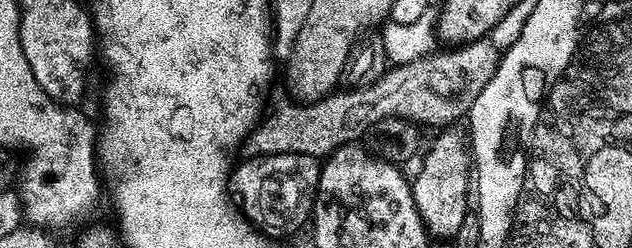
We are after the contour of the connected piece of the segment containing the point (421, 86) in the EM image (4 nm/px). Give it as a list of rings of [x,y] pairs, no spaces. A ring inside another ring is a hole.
[[[485,36],[468,44],[455,47],[450,52],[419,57],[416,62],[393,65],[382,77],[371,85],[358,89],[338,90],[324,99],[315,100],[310,104],[293,102],[280,105],[263,117],[258,127],[247,136],[244,150],[249,157],[266,155],[268,153],[302,153],[318,159],[325,158],[345,144],[361,139],[367,129],[384,118],[400,117],[410,123],[423,126],[446,128],[455,124],[460,118],[465,119],[488,82],[495,76],[501,62],[501,49],[491,37]]]

